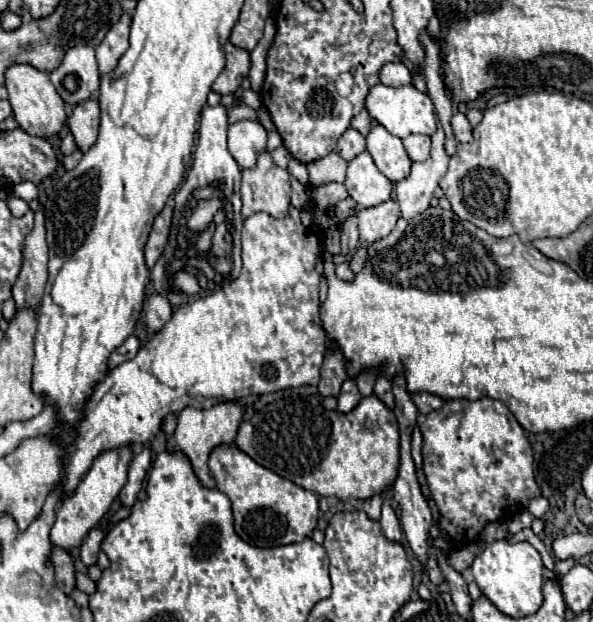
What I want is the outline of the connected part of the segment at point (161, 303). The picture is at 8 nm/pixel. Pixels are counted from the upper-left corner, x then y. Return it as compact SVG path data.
M151 295L147 299L147 307L145 307L145 315L147 315L147 327L151 331L159 331L169 319L171 319L173 307L169 303L169 299L165 295Z

